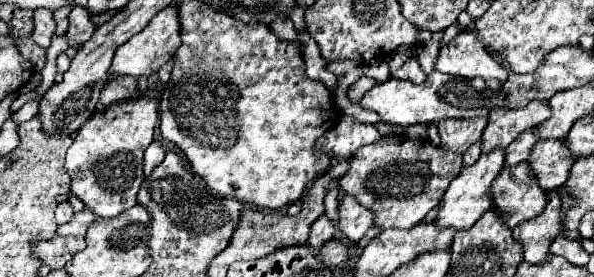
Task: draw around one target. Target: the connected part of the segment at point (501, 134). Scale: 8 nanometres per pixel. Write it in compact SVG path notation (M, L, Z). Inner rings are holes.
M535 99L523 109L505 109L505 107L493 107L489 111L489 123L483 131L483 153L493 151L495 147L505 149L509 143L513 143L525 129L535 127L549 119L551 107L549 101Z

